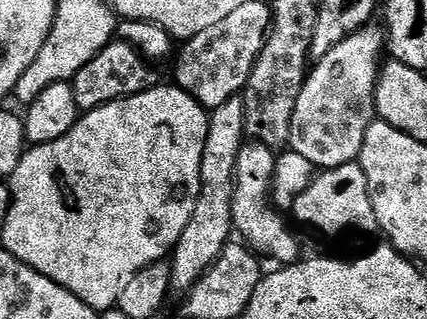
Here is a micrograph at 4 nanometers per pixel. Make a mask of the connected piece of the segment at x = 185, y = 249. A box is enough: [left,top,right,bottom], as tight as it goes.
[170,96,246,295]

